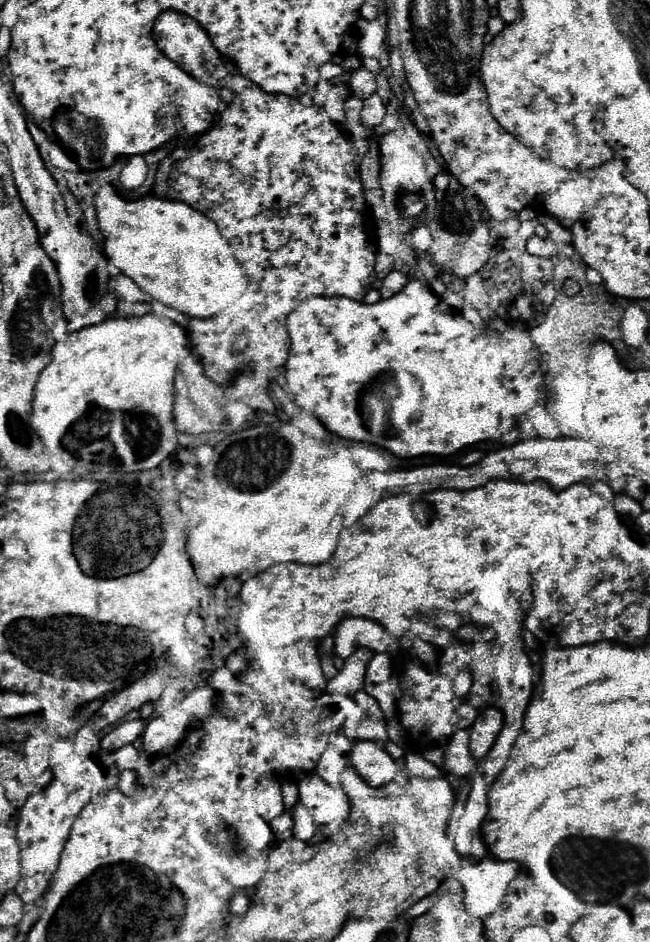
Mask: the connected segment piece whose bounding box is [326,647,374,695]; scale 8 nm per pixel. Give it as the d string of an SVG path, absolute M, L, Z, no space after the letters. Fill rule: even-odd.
M358 647L344 663L342 671L338 671L332 679L328 679L326 689L328 691L340 691L346 695L354 695L362 685L362 675L372 659L374 651L368 651L368 647Z

